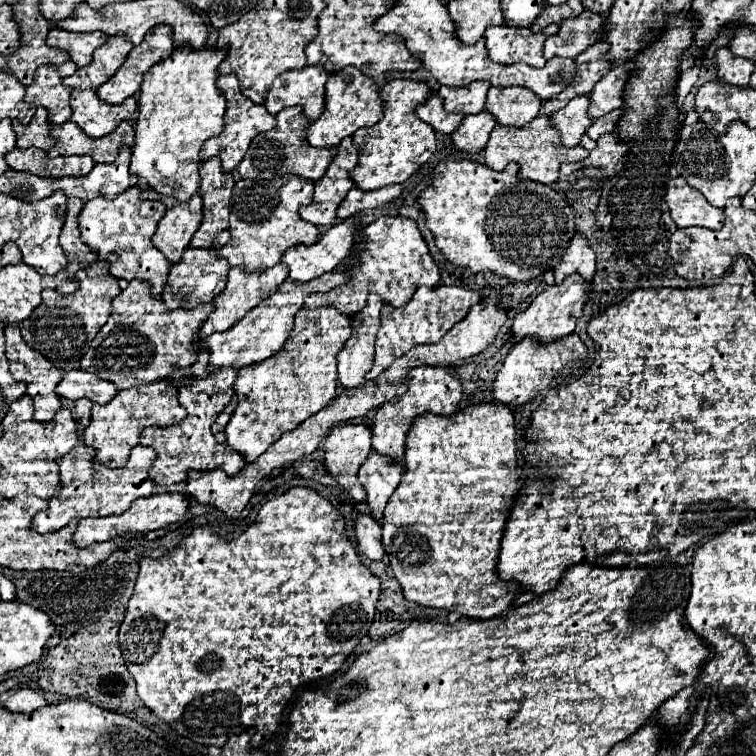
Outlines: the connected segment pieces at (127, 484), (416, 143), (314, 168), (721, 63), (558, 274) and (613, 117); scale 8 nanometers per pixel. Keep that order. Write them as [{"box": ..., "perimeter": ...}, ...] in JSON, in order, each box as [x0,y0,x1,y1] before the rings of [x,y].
[{"box":[34,443,156,533],"perimeter":[[[84,443],[76,445],[70,453],[66,453],[58,465],[60,465],[60,481],[62,491],[48,499],[48,509],[38,511],[34,517],[34,529],[38,533],[50,533],[66,527],[74,517],[98,517],[98,515],[120,515],[124,513],[130,503],[138,497],[150,497],[154,493],[156,483],[148,477],[150,467],[154,465],[156,451],[146,445],[136,445],[130,451],[130,459],[126,467],[112,469],[106,463],[98,463],[94,459],[94,449],[86,447]]]},{"box":[352,79,436,189],"perimeter":[[[392,79],[388,81],[380,97],[384,99],[384,117],[372,127],[360,127],[352,139],[360,147],[360,159],[354,167],[352,179],[360,189],[380,189],[394,183],[404,183],[420,165],[424,165],[436,151],[434,127],[416,117],[416,107],[430,99],[434,91],[422,81]]]},{"box":[236,106,336,181],"perimeter":[[[298,106],[298,115],[290,117],[290,109],[284,109],[276,115],[278,125],[266,133],[260,133],[250,143],[244,159],[236,167],[236,173],[240,179],[272,179],[272,177],[284,177],[284,175],[298,175],[310,181],[318,181],[328,165],[332,163],[336,155],[336,147],[324,147],[316,149],[308,145],[306,131],[310,127],[310,119],[302,113],[302,107]]]},{"box":[714,47,754,87],"perimeter":[[[720,47],[714,53],[714,65],[718,71],[718,79],[730,83],[730,85],[738,85],[738,87],[746,87],[748,79],[754,71],[754,61],[750,59],[742,59],[732,55],[732,51],[728,47]]]},{"box":[554,235,596,285],"perimeter":[[[576,235],[574,241],[570,241],[570,249],[562,257],[558,269],[554,269],[554,279],[560,285],[567,276],[573,273],[580,273],[586,283],[592,281],[592,275],[596,271],[596,255],[592,247],[588,245],[584,235]]]},{"box":[586,111,622,141],"perimeter":[[[612,111],[612,113],[608,113],[608,115],[604,115],[604,117],[596,119],[596,121],[588,127],[586,135],[588,135],[590,139],[594,139],[594,141],[596,141],[600,135],[614,131],[614,125],[616,125],[616,121],[620,119],[620,115],[622,115],[620,111]]]}]

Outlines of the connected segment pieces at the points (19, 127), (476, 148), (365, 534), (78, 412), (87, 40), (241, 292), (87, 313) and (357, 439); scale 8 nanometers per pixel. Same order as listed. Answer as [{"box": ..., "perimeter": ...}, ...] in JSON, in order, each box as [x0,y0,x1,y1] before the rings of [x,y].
[{"box":[12,107,54,151],"perimeter":[[[44,107],[36,109],[36,115],[28,125],[22,125],[18,119],[12,121],[12,127],[18,137],[18,147],[28,149],[28,147],[38,147],[48,151],[54,145],[54,137],[50,135],[50,123],[48,123],[48,113]]]},{"box":[452,111,496,153],"perimeter":[[[486,111],[476,115],[466,115],[462,125],[452,133],[456,149],[464,153],[480,153],[486,147],[494,127],[496,127],[496,121]]]},{"box":[356,515,384,561],"perimeter":[[[360,515],[358,517],[358,523],[356,523],[356,539],[358,539],[360,553],[366,555],[368,559],[380,561],[384,557],[382,527],[370,515]]]},{"box":[74,399,92,427],"perimeter":[[[78,399],[74,403],[74,419],[78,421],[78,425],[88,427],[88,423],[90,423],[90,409],[92,409],[92,401],[90,399]]]},{"box":[46,27,108,67],"perimeter":[[[52,27],[48,33],[46,43],[52,47],[60,47],[64,51],[70,53],[70,59],[78,65],[78,67],[86,67],[92,61],[92,53],[104,45],[108,41],[108,37],[100,31],[94,33],[72,33],[60,27]]]},{"box":[200,263,288,337],"perimeter":[[[278,263],[266,271],[256,271],[256,273],[244,273],[240,267],[232,267],[228,273],[228,283],[226,287],[214,297],[214,311],[210,313],[210,317],[206,319],[206,323],[200,329],[200,337],[208,337],[216,331],[224,331],[230,325],[238,323],[250,307],[256,307],[262,299],[266,299],[268,295],[272,295],[284,281],[286,281],[288,273],[286,273],[286,265]]]},{"box":[22,273,118,367],"perimeter":[[[110,273],[82,279],[78,291],[74,291],[72,295],[60,295],[58,291],[46,289],[42,291],[42,303],[28,319],[22,321],[22,337],[34,351],[44,355],[56,367],[76,367],[82,359],[82,353],[86,353],[86,349],[90,347],[94,335],[108,321],[110,303],[118,293],[118,279]]]},{"box":[324,425,372,503],"perimeter":[[[338,425],[332,429],[332,433],[328,435],[326,443],[324,443],[324,465],[326,471],[330,471],[330,475],[336,475],[336,481],[350,493],[350,497],[356,503],[364,501],[364,489],[358,483],[358,469],[360,465],[366,461],[368,453],[372,451],[372,431],[364,425]]]}]

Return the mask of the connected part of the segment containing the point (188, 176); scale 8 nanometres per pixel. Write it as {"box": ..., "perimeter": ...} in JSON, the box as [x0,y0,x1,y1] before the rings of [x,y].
{"box":[130,47,226,201],"perimeter":[[[182,47],[150,67],[144,75],[144,91],[140,87],[136,143],[132,147],[130,171],[146,181],[150,189],[178,201],[190,201],[200,189],[200,147],[208,137],[222,131],[226,99],[216,87],[216,69],[226,57],[222,49],[192,49]]]}

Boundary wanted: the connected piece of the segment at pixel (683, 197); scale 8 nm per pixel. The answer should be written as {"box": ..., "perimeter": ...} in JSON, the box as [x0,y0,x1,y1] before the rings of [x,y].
{"box":[666,177,724,229],"perimeter":[[[676,177],[666,187],[666,205],[678,227],[706,227],[720,229],[724,225],[724,211],[712,207],[702,193],[692,189],[684,177]]]}

